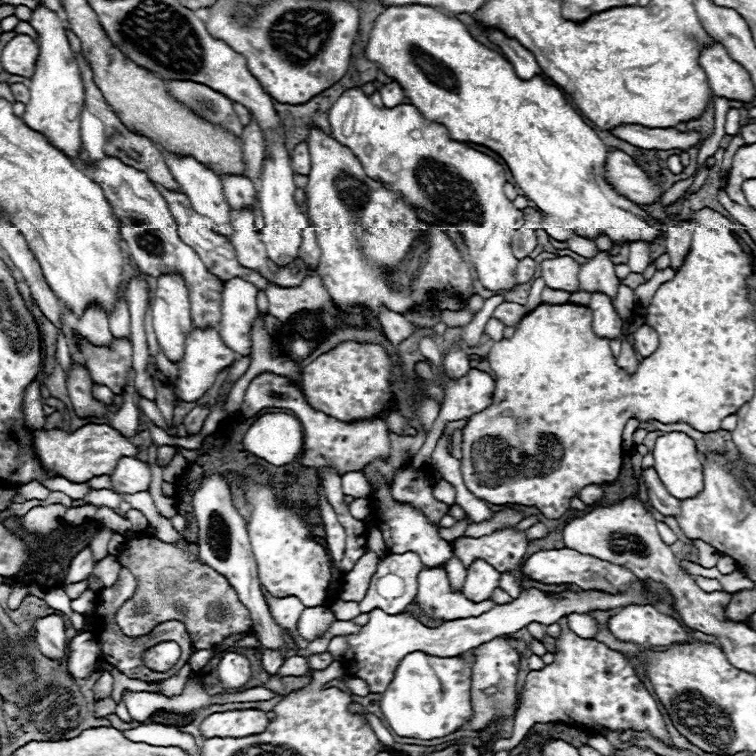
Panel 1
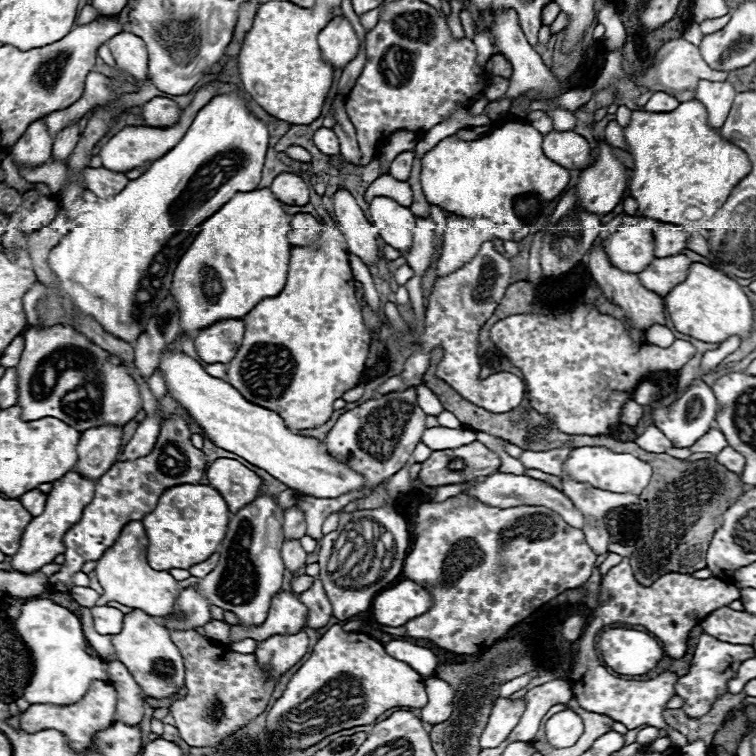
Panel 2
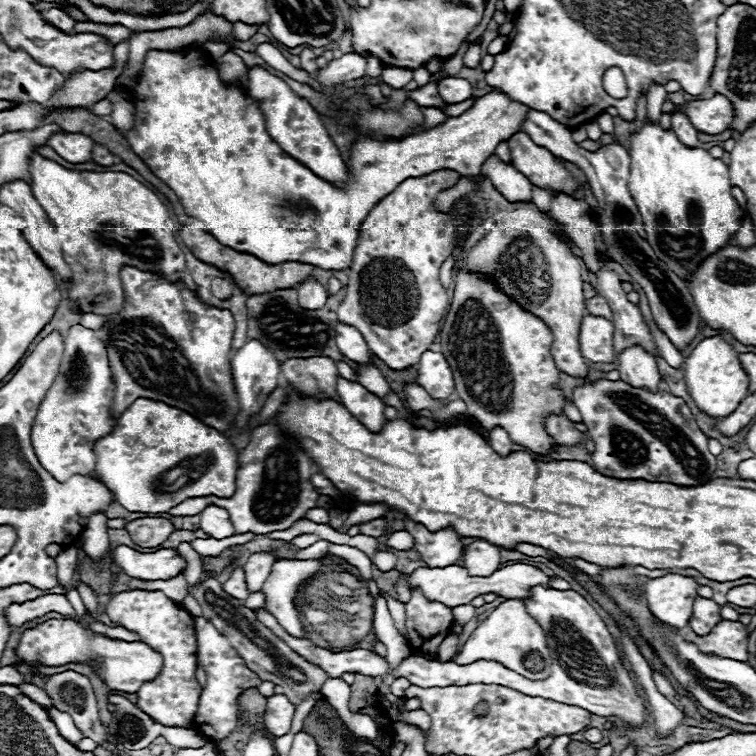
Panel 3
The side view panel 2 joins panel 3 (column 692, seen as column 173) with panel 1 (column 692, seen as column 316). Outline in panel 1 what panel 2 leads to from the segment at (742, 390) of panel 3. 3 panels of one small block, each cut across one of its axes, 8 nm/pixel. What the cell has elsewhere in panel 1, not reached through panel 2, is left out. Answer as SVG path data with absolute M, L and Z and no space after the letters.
M670 432L656 440L652 450L654 470L670 496L686 500L702 492L702 462L696 444L682 432Z

